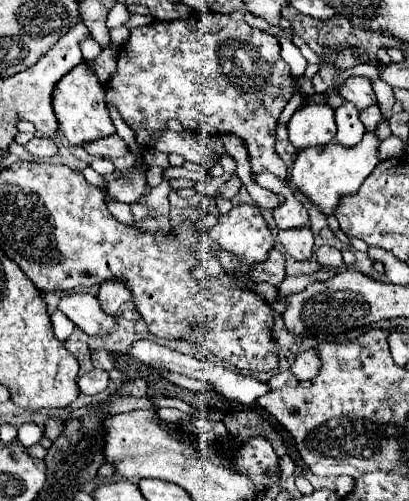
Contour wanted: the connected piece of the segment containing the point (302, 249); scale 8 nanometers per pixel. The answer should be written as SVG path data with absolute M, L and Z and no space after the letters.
M309 227L279 231L277 237L279 237L285 253L289 253L293 259L307 261L313 255L313 233Z

